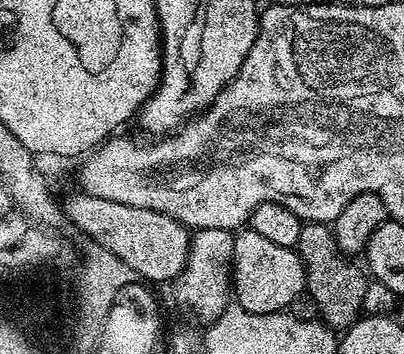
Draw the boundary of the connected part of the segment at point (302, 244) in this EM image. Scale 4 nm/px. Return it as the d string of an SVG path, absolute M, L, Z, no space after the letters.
M303 223L296 251L299 258L306 263L306 292L315 299L321 323L331 330L350 328L363 315L367 273L350 261L353 259L338 251L330 224Z

